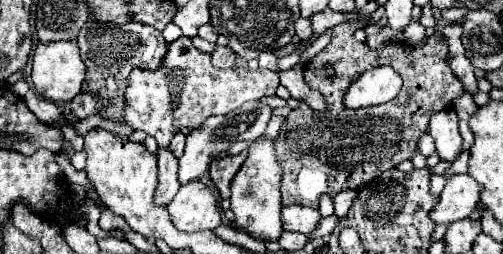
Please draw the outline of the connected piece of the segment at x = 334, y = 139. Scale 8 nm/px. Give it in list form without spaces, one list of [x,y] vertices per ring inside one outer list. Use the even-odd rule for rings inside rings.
[[[342,22],[332,28],[332,40],[330,44],[304,68],[304,80],[310,88],[318,88],[326,102],[330,104],[326,112],[316,114],[310,110],[306,104],[300,104],[300,108],[292,110],[290,116],[284,120],[284,126],[280,128],[278,138],[274,140],[276,148],[276,158],[284,170],[282,174],[282,206],[310,206],[318,208],[320,196],[336,196],[342,190],[356,190],[358,186],[366,186],[366,182],[372,182],[376,176],[380,176],[384,170],[396,168],[402,160],[410,160],[410,156],[418,150],[416,142],[418,138],[428,130],[430,116],[436,114],[438,110],[444,110],[452,104],[454,98],[462,96],[462,82],[452,74],[450,64],[448,64],[448,44],[446,40],[436,40],[434,36],[428,38],[428,44],[420,50],[414,50],[408,44],[392,44],[386,46],[382,52],[372,50],[368,44],[362,44],[354,38],[354,32],[358,28],[366,28],[364,22]],[[324,62],[330,62],[336,70],[334,78],[324,76]],[[376,66],[392,66],[404,80],[404,86],[400,94],[380,106],[368,106],[368,108],[358,108],[350,110],[344,106],[344,94],[348,92],[350,84],[362,76],[362,72],[376,68]]]

